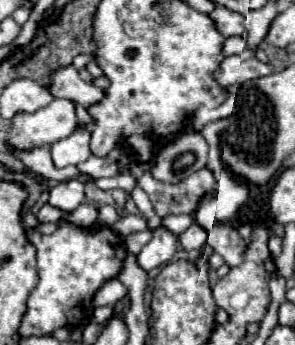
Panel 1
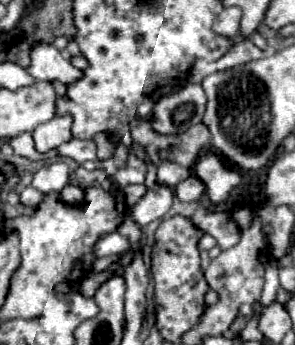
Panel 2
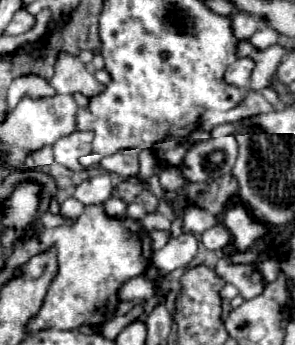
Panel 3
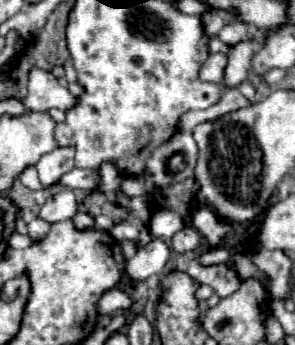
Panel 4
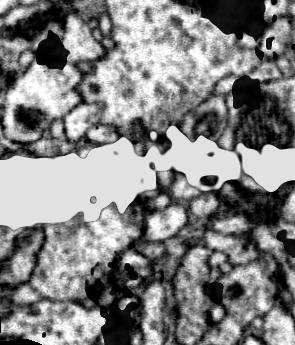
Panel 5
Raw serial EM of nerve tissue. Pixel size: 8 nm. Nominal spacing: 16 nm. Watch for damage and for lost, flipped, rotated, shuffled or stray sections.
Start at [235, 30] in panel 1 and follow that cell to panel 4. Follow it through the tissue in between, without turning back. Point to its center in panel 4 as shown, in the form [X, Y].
[213, 22]

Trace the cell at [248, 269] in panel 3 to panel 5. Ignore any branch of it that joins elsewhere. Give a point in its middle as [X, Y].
[241, 250]

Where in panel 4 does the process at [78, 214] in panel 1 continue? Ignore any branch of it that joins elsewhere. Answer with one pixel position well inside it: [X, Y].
[81, 221]

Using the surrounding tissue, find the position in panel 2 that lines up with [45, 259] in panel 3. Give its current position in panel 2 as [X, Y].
[6, 250]

